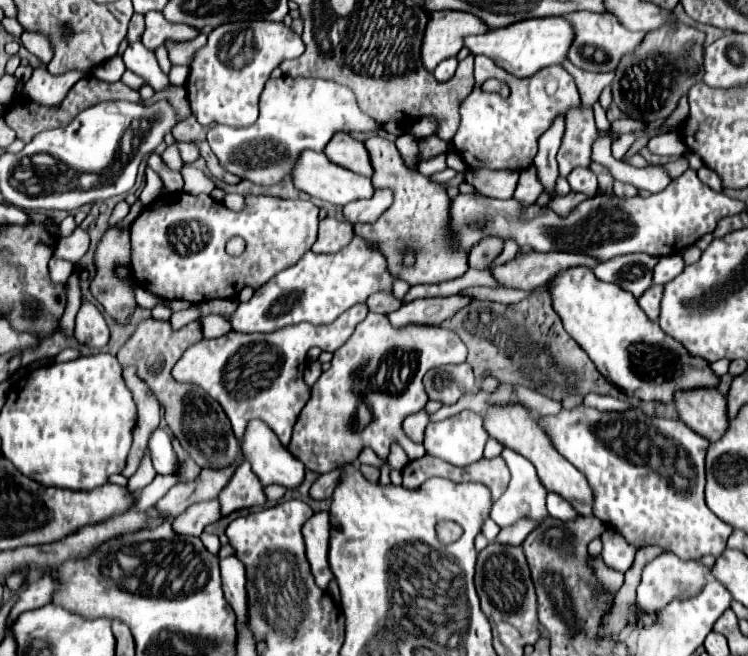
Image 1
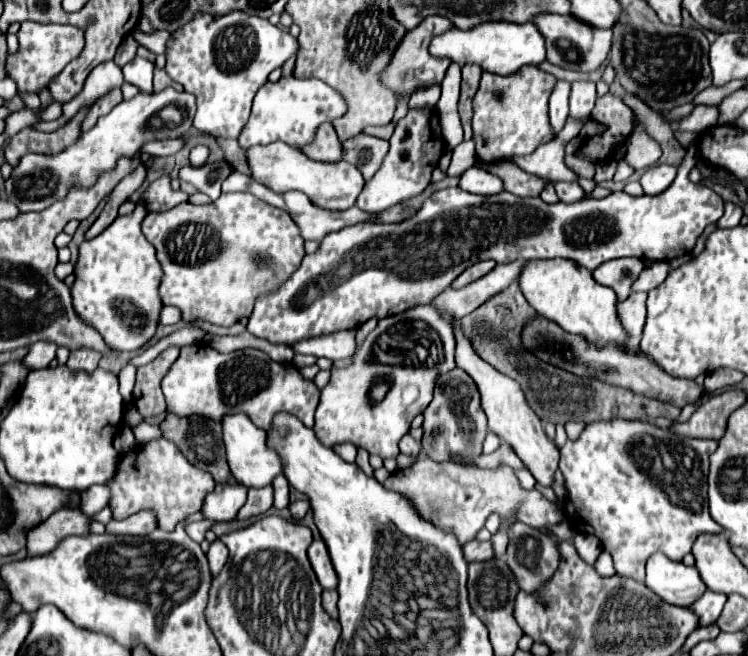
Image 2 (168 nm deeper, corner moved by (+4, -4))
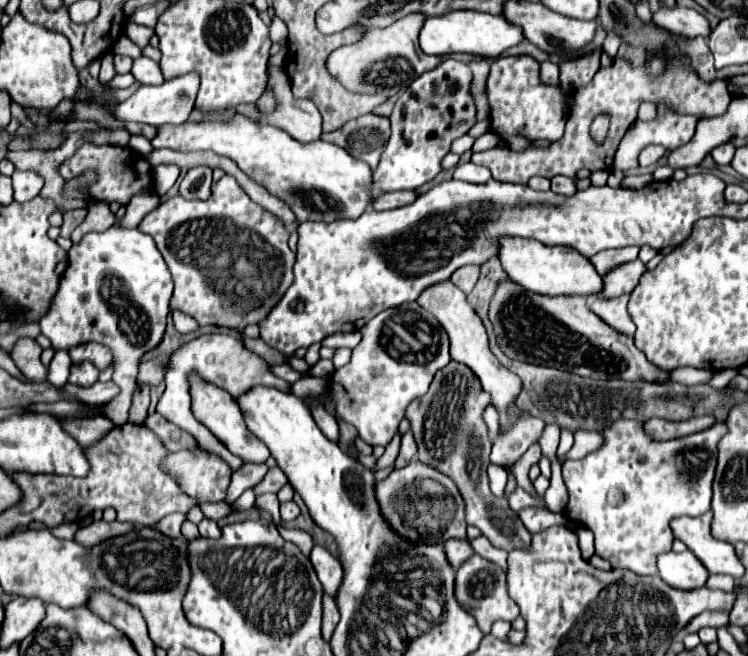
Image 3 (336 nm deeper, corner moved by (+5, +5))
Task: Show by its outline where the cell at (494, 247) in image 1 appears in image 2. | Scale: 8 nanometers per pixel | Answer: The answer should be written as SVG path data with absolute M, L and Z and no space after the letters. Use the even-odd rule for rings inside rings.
M481 260L479 264L473 264L471 268L467 268L467 270L463 270L457 278L455 278L455 282L451 284L453 288L463 288L465 284L471 284L471 282L475 282L475 280L479 280L481 276L485 276L489 270L493 270L495 268L495 260Z

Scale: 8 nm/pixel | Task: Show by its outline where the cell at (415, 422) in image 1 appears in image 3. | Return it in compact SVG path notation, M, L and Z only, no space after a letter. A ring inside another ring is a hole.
M406 431L406 433L402 435L400 453L398 453L396 461L394 461L394 469L402 469L402 467L406 467L406 463L410 463L414 457L416 457L416 441L414 441L412 433Z

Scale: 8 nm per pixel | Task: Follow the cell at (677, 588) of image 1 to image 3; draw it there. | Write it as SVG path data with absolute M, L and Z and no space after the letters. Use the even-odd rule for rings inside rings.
M690 551L664 553L658 557L658 571L664 583L676 589L698 589L708 579L706 567Z

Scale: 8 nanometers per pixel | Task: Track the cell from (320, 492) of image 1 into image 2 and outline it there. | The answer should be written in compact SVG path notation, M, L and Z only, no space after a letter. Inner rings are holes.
M297 500L297 502L293 502L293 504L289 506L291 514L295 516L295 520L301 520L301 518L303 518L303 516L309 512L309 508L311 508L309 500Z

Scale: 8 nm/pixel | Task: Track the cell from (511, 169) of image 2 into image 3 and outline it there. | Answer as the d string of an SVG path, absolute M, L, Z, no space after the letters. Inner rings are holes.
M668 51L668 55L674 67L670 67L670 71L662 71L662 79L650 79L648 57L642 65L634 65L624 57L614 57L608 67L598 69L594 79L586 87L572 93L570 115L562 139L550 143L548 147L528 147L524 151L512 151L510 147L494 147L490 151L474 153L472 161L476 165L488 167L492 179L504 183L528 183L528 179L534 175L546 179L552 179L554 175L566 175L570 179L576 179L576 173L580 169L590 169L590 171L612 169L614 151L618 149L618 143L622 141L628 127L636 121L640 101L652 101L652 103L668 101L670 107L674 107L678 113L696 115L700 119L726 113L730 103L726 81L718 79L714 83L702 83L702 79L698 79L698 75L694 75L694 71L690 71L690 67L682 63L682 59L674 59L674 51ZM598 113L612 115L612 127L604 145L596 145L594 139L590 137L590 123Z

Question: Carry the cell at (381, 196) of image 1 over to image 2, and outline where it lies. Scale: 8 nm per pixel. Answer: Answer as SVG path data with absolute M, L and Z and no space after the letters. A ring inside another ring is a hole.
M433 108L409 110L407 116L403 120L399 120L399 124L395 126L395 132L393 132L389 144L391 144L391 148L389 148L379 172L365 184L363 192L357 198L355 206L361 208L363 212L369 212L369 214L383 212L395 204L401 204L401 202L421 194L427 188L427 184L431 182L431 172L435 170L435 166L443 154L443 148L445 148L437 112Z

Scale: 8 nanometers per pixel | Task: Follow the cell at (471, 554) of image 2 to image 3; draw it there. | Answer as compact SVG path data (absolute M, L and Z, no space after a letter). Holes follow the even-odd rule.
M450 539L450 541L442 543L442 545L444 545L444 551L446 551L446 559L450 559L450 565L454 569L458 569L474 553L472 547L470 547L470 543L468 543L468 539L464 539L464 541Z

